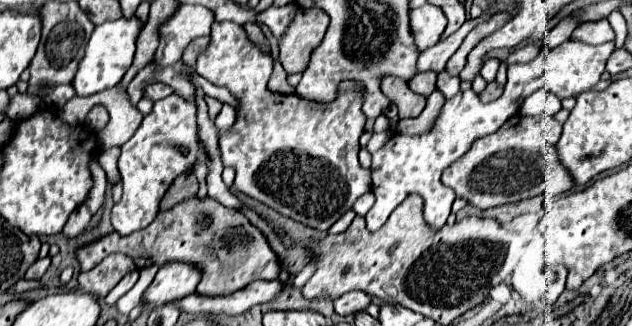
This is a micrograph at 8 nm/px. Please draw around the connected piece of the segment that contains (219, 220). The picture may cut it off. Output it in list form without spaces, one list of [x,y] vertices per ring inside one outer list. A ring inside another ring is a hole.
[[[199,197],[187,199],[175,205],[173,209],[161,211],[153,219],[153,223],[141,231],[135,231],[127,237],[119,237],[119,233],[111,233],[87,245],[85,249],[79,249],[77,257],[81,261],[81,271],[95,267],[101,259],[117,251],[131,257],[139,269],[151,263],[161,265],[171,259],[189,259],[197,263],[203,269],[203,277],[199,281],[197,293],[207,297],[229,295],[255,279],[277,279],[279,275],[279,261],[275,253],[269,249],[263,233],[255,229],[241,211],[227,209],[211,197],[205,201],[201,201]],[[199,213],[209,215],[211,221],[207,227],[197,225]]]

